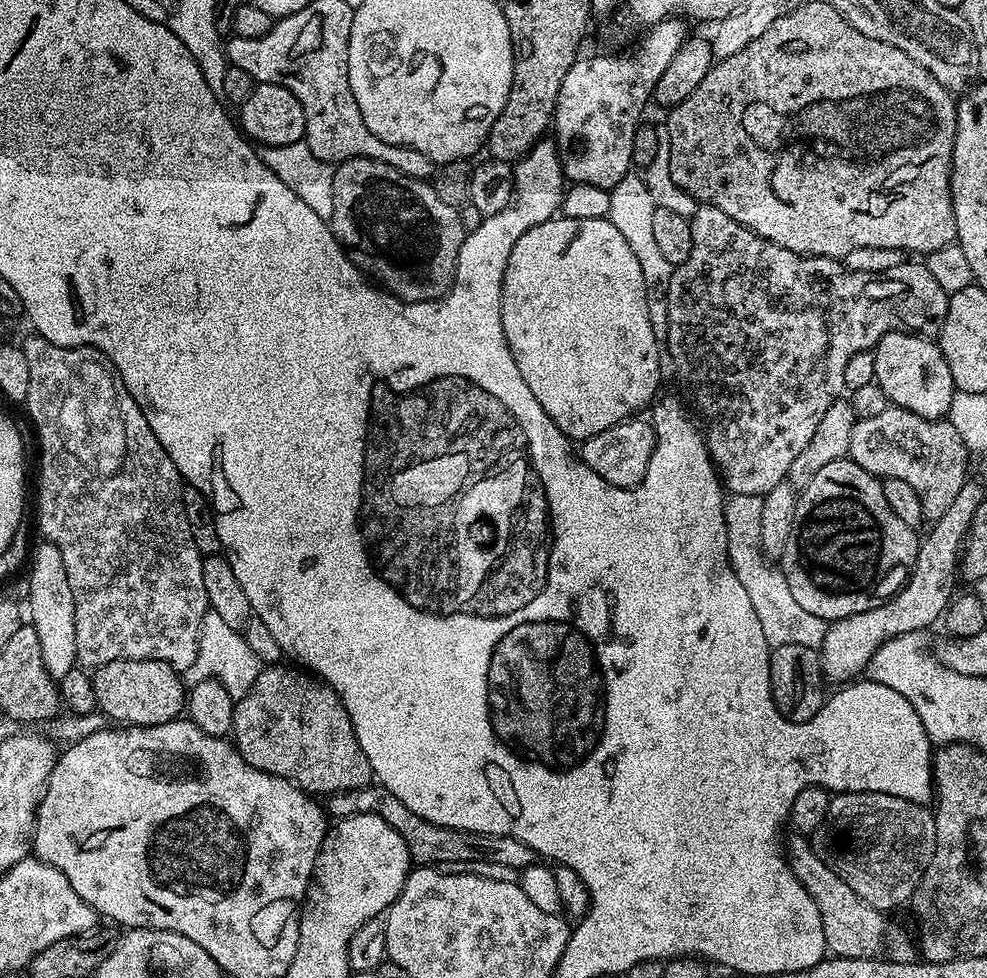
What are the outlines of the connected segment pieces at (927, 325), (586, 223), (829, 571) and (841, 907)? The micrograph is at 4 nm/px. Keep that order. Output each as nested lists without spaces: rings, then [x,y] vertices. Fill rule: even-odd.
[[[700,204],[696,213],[689,219],[693,246],[689,257],[681,264],[675,265],[670,286],[668,287],[668,334],[666,352],[672,355],[680,376],[692,387],[692,396],[698,407],[704,411],[704,420],[708,423],[704,436],[708,452],[712,455],[712,463],[722,481],[723,487],[732,494],[746,494],[763,498],[767,493],[786,480],[788,470],[794,458],[806,450],[810,438],[814,438],[814,430],[818,430],[818,422],[822,422],[822,414],[830,410],[830,406],[841,399],[845,391],[843,374],[846,364],[854,354],[875,349],[877,342],[887,332],[910,332],[925,338],[939,337],[940,328],[944,325],[948,309],[949,293],[938,286],[927,263],[896,264],[884,272],[884,280],[872,280],[868,272],[851,272],[843,268],[839,259],[830,256],[802,256],[794,250],[786,250],[766,238],[762,238],[754,230],[734,222],[730,214],[722,214],[712,204]]]
[[[561,215],[526,230],[518,242],[514,242],[514,250],[510,250],[510,258],[506,262],[504,281],[500,287],[500,317],[502,330],[508,343],[510,354],[518,366],[518,374],[530,386],[530,394],[538,398],[538,406],[562,430],[569,441],[583,442],[606,430],[623,420],[633,419],[637,414],[649,407],[657,399],[656,391],[660,388],[660,352],[662,356],[661,341],[654,334],[650,326],[648,313],[648,299],[646,298],[646,282],[642,278],[642,266],[638,266],[638,258],[634,258],[634,250],[630,250],[630,242],[618,226],[614,226],[607,218],[570,218]]]
[[[845,458],[830,462],[827,466],[822,466],[822,470],[818,470],[818,474],[814,474],[814,478],[810,478],[808,485],[799,489],[796,498],[795,527],[793,532],[789,534],[784,555],[780,557],[778,564],[790,586],[790,591],[794,593],[794,602],[798,602],[798,606],[802,606],[802,610],[810,610],[810,614],[814,614],[826,622],[841,620],[847,616],[862,614],[866,610],[874,610],[878,606],[882,606],[885,597],[895,596],[908,583],[908,577],[912,575],[912,567],[916,564],[916,555],[920,549],[921,537],[918,532],[916,536],[915,530],[892,509],[892,504],[888,501],[888,496],[884,493],[884,488],[880,484],[883,483],[877,477],[872,476],[866,470],[862,470],[862,466],[858,466],[851,458]]]
[[[792,834],[786,840],[786,859],[792,872],[802,882],[804,889],[814,898],[814,902],[820,911],[822,918],[822,930],[824,931],[824,946],[832,956],[845,956],[862,960],[877,955],[880,942],[884,936],[884,916],[881,909],[870,906],[826,862],[816,853],[815,847],[805,837]]]

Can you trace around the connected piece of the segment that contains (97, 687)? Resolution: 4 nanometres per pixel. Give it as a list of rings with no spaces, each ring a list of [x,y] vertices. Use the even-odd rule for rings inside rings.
[[[115,660],[109,664],[101,664],[91,673],[96,707],[109,721],[120,726],[165,724],[167,720],[177,719],[186,708],[186,686],[184,688],[180,676],[181,673],[177,669],[161,660]]]

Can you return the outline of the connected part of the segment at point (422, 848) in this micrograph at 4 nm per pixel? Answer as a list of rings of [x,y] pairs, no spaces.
[[[379,786],[359,788],[353,792],[334,792],[327,797],[327,800],[326,812],[332,818],[353,816],[359,812],[373,812],[386,818],[386,822],[390,822],[390,826],[394,826],[394,830],[402,834],[408,847],[411,863],[416,866],[436,866],[441,863],[439,860],[453,860],[456,863],[453,865],[456,866],[489,864],[523,870],[537,863],[538,860],[538,853],[535,849],[518,838],[510,838],[506,834],[486,834],[485,832],[471,832],[465,828],[438,826],[411,812],[405,804],[398,802],[398,798],[394,798],[394,794],[390,794],[385,788]]]

